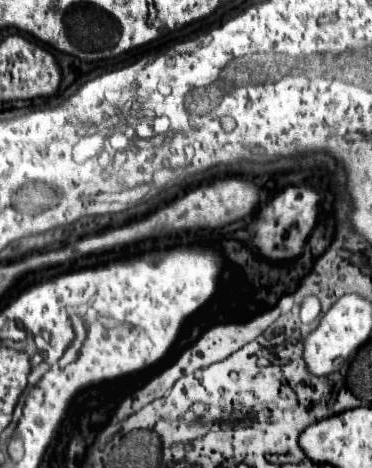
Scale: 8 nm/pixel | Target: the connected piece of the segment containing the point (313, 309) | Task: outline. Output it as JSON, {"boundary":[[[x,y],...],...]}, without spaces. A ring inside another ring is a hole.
{"boundary":[[[314,296],[304,298],[302,310],[300,310],[300,320],[304,324],[310,324],[310,322],[314,322],[318,318],[318,314],[320,314],[320,302],[318,302],[318,298],[314,298]]]}

